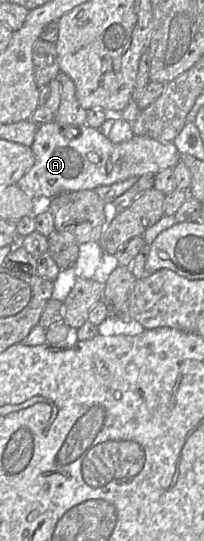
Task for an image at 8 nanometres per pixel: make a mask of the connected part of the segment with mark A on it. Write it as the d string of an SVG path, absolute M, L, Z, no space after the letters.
M55 121L39 125L30 147L35 154L35 163L16 184L38 200L50 200L64 192L94 190L146 173L156 174L166 168L173 168L181 159L173 142L159 142L134 135L130 140L113 143L98 129L87 124L79 125L72 133L66 133Z

